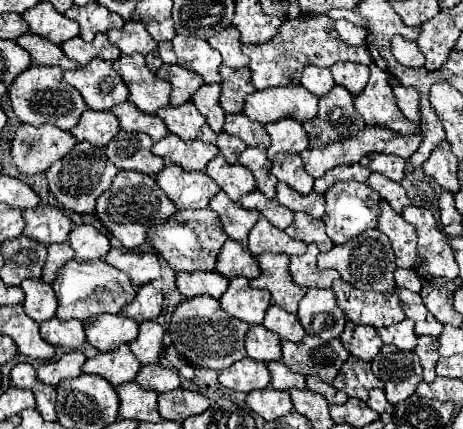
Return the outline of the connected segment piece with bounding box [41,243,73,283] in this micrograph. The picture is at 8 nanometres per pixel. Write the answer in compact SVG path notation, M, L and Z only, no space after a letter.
M61 243L61 245L49 245L47 247L47 263L43 267L43 281L45 283L53 283L59 267L63 267L69 259L73 259L73 249L69 243Z

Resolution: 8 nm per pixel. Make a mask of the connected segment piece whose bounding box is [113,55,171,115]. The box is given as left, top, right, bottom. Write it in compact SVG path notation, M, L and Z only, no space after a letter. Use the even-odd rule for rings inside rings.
M121 55L113 63L113 69L117 69L117 73L123 77L131 101L141 111L153 115L157 109L169 105L169 83L157 79L157 75L145 67L143 55Z

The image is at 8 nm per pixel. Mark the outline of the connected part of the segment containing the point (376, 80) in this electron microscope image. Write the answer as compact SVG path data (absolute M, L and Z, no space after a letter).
M375 63L369 65L371 77L361 91L361 95L355 97L355 109L363 115L367 125L387 125L399 135L413 135L417 133L415 125L403 117L403 113L397 107L397 99L393 97L391 85L387 81L387 73L379 69Z

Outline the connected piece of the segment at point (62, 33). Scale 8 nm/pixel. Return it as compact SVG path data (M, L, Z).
M39 3L31 9L27 9L23 13L23 19L27 21L27 25L33 33L43 35L57 45L79 35L77 21L71 21L69 17L59 13L51 3Z

